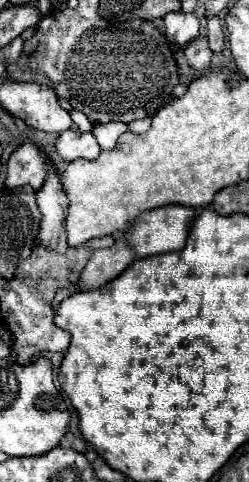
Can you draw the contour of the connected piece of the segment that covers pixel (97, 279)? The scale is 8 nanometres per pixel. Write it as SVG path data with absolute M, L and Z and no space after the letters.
M117 236L115 244L105 250L95 250L91 260L87 262L85 270L79 276L77 290L95 290L103 284L117 278L133 260L137 254L127 244L125 236Z

